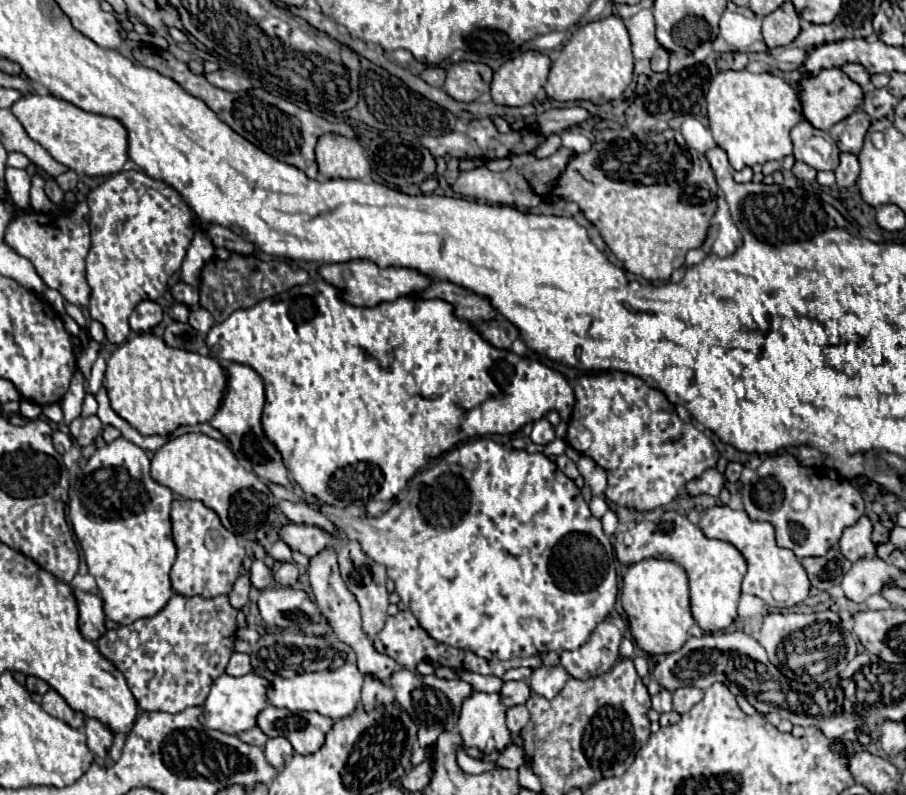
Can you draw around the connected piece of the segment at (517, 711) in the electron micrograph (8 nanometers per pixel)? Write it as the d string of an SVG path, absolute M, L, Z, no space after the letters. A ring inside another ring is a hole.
M515 705L507 709L507 727L511 733L519 733L529 723L529 711L525 705Z

